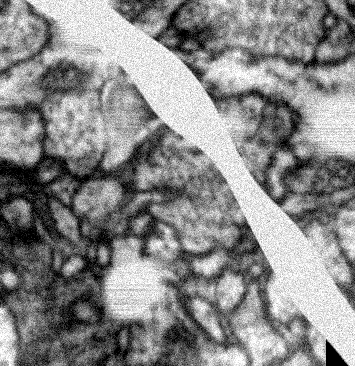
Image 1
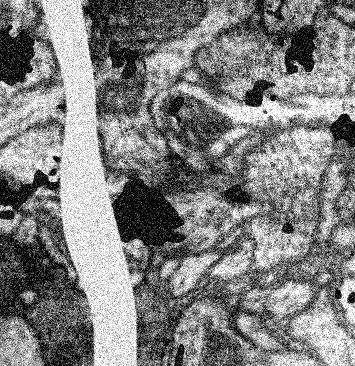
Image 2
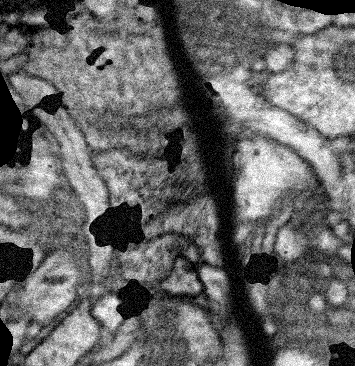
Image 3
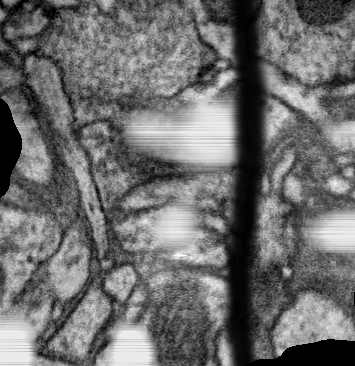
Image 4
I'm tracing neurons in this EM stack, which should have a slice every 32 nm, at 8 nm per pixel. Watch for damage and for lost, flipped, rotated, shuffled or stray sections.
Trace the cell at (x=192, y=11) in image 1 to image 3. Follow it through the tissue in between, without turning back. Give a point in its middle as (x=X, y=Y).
(x=121, y=68)

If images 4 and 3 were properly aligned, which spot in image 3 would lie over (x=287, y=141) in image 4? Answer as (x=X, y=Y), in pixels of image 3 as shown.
(x=289, y=192)

